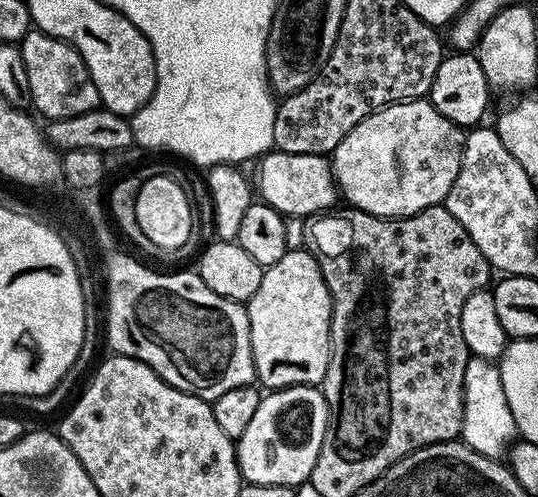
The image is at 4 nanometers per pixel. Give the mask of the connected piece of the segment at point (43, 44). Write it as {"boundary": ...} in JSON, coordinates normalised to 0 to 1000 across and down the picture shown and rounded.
{"boundary":[[[65,56],[33,91],[41,121],[48,121],[48,145],[56,151],[58,219],[76,239],[152,233],[152,225],[167,225],[186,213],[182,177],[175,177],[175,161],[167,161],[167,145],[141,95]]]}

